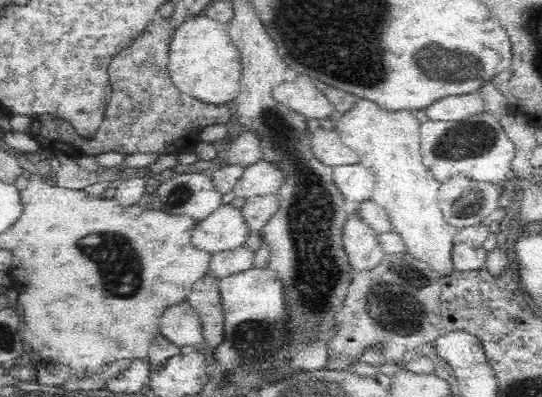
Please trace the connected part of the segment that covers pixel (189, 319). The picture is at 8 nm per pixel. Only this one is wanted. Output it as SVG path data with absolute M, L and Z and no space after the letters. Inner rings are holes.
M186 301L164 310L160 316L159 331L178 349L205 342L198 313Z

